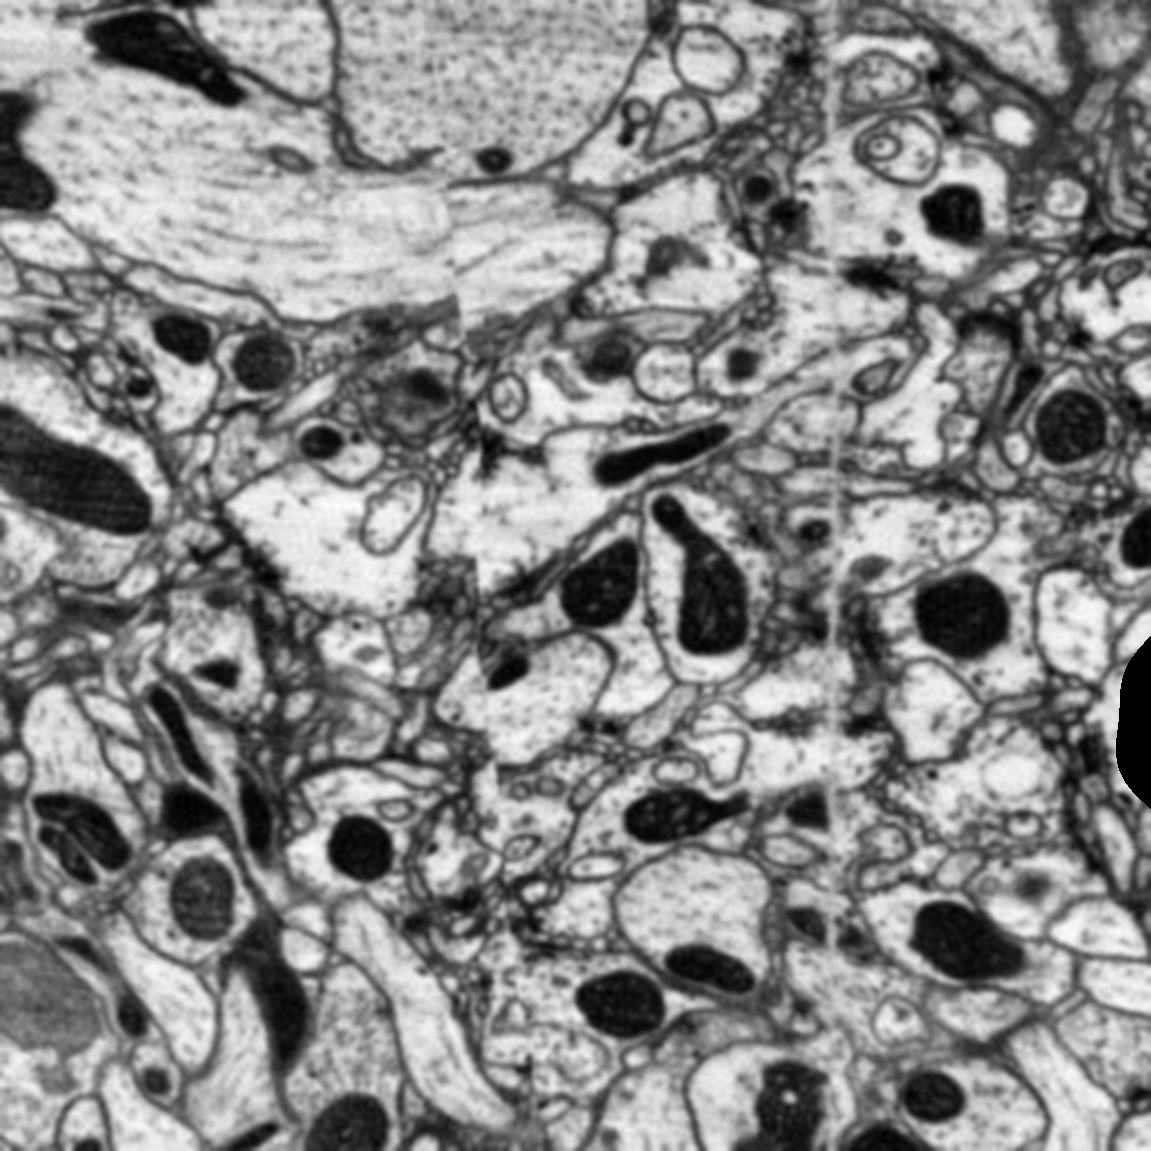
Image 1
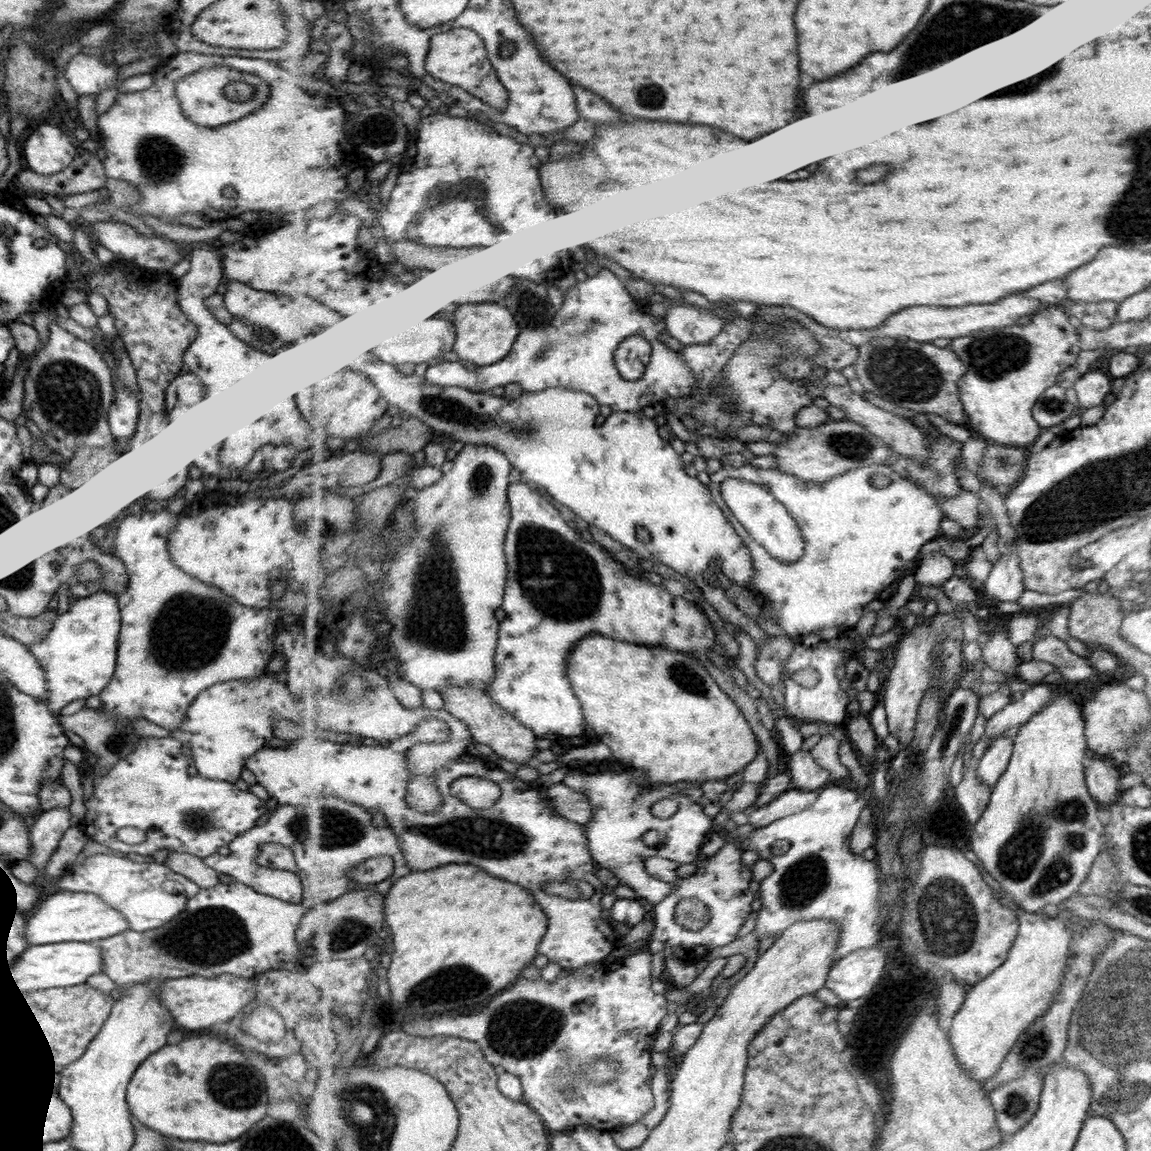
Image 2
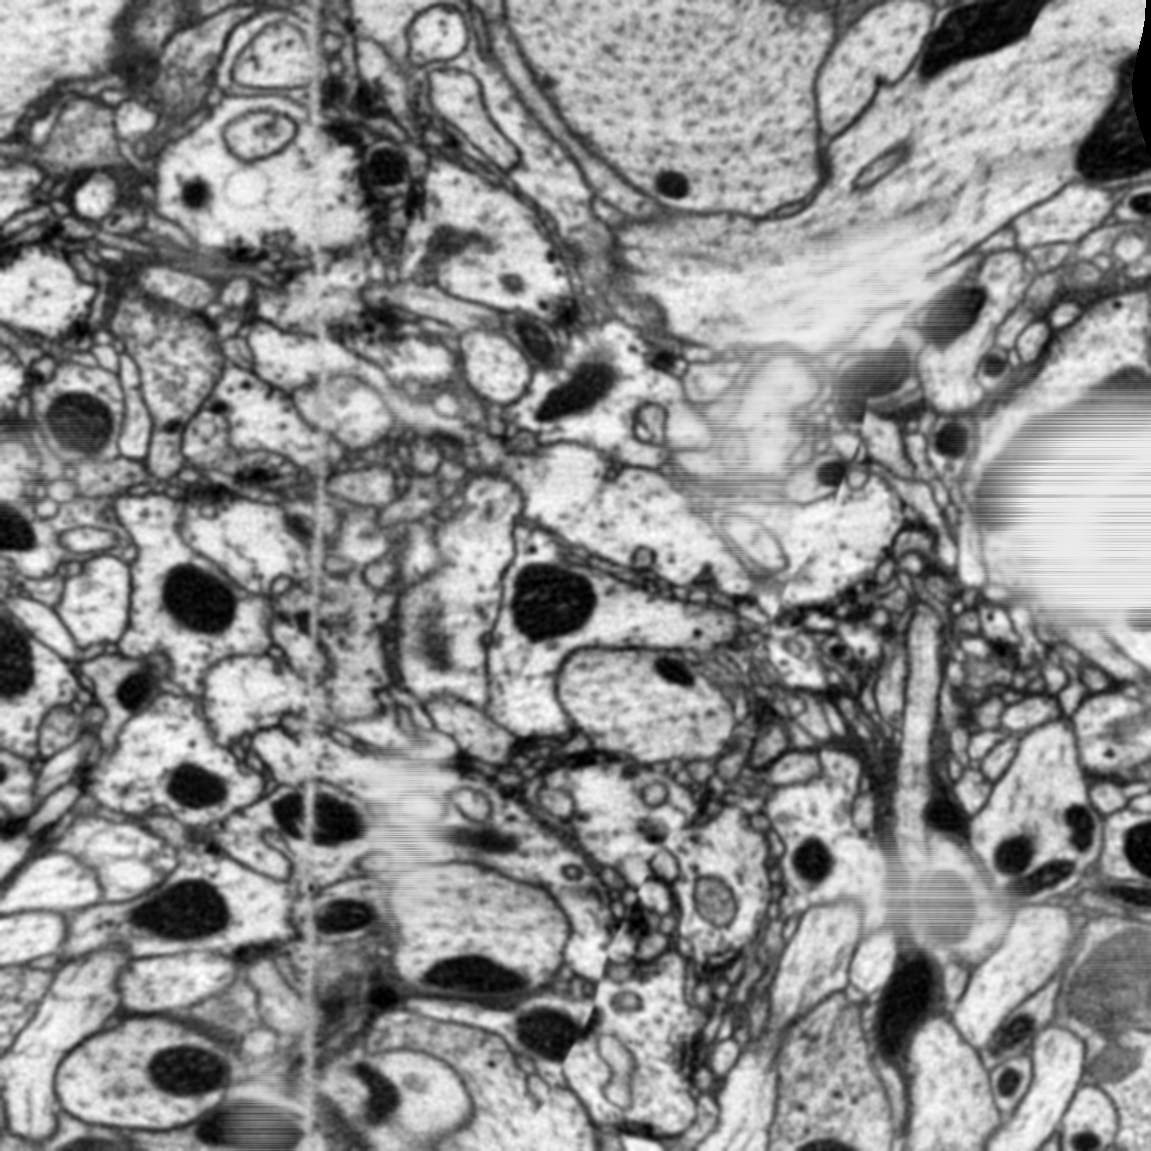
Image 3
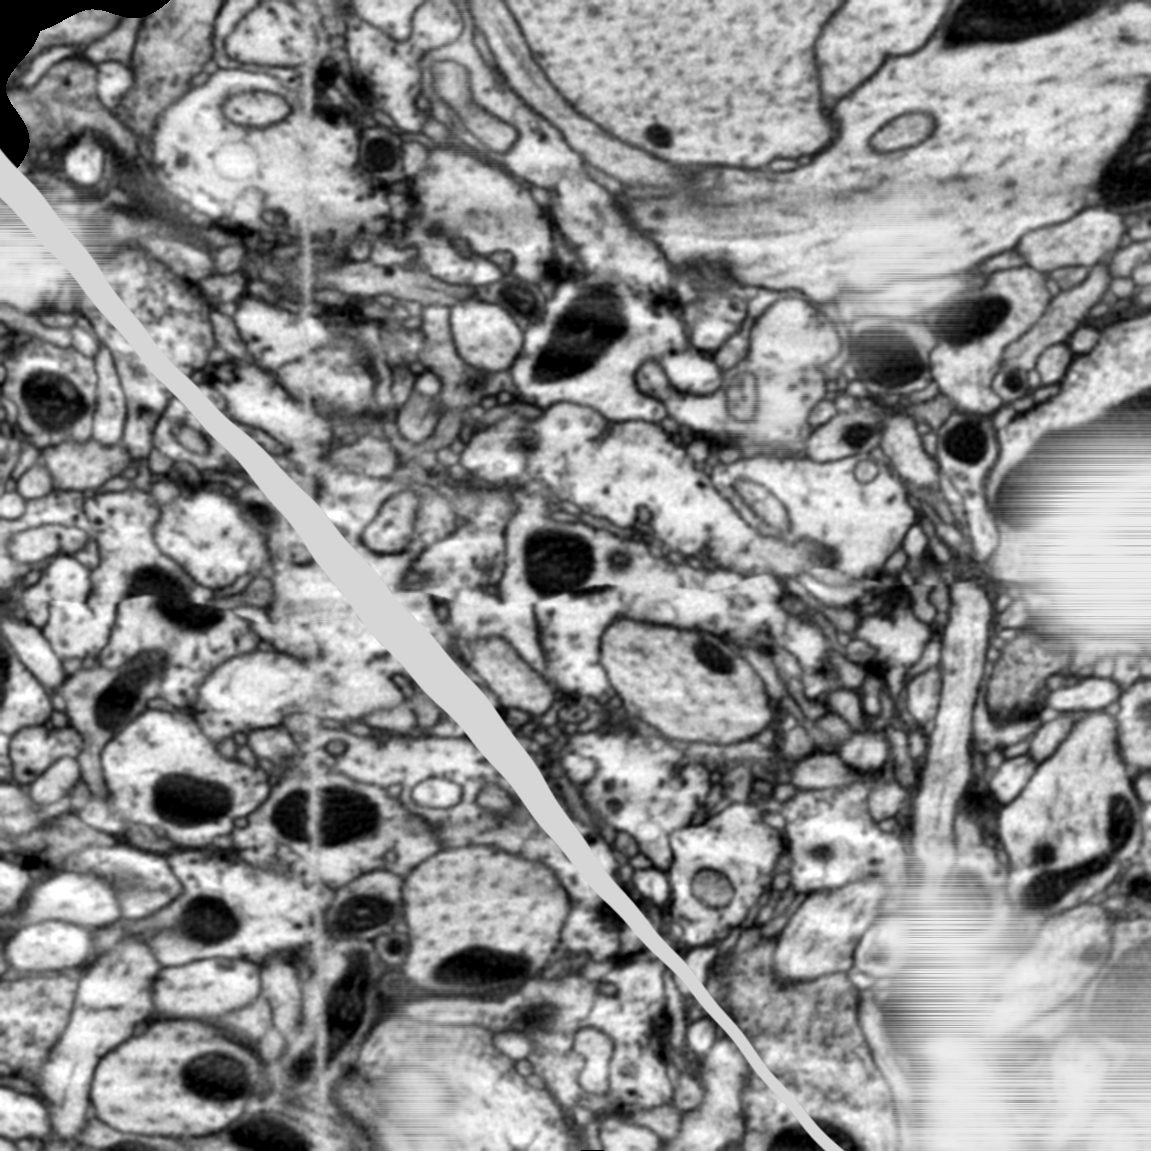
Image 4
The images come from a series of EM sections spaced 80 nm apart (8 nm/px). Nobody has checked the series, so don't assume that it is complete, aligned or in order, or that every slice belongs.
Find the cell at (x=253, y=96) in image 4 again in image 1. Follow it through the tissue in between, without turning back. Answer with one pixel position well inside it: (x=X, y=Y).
(x=919, y=148)

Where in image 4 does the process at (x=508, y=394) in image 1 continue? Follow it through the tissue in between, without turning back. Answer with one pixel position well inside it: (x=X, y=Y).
(x=789, y=344)

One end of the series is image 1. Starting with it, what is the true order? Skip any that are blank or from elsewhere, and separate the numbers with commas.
1, 2, 3, 4

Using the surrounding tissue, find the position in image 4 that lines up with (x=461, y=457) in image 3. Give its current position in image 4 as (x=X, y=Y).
(x=451, y=428)

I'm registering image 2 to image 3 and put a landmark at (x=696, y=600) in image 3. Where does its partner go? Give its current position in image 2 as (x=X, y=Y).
(x=710, y=596)

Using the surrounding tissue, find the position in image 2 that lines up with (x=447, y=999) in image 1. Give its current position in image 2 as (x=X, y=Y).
(x=692, y=1049)

